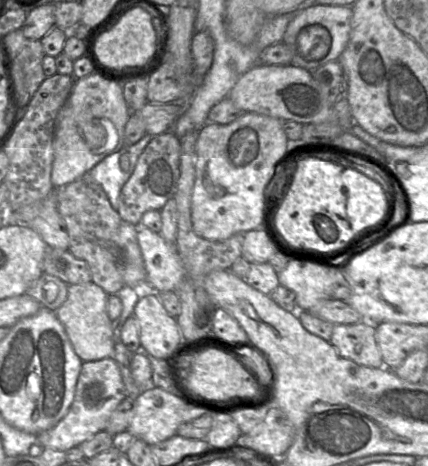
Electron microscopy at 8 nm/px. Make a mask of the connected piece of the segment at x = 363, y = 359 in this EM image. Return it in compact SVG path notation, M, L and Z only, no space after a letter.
M368 321L333 326L330 344L340 356L367 367L384 367L375 339L375 325Z

